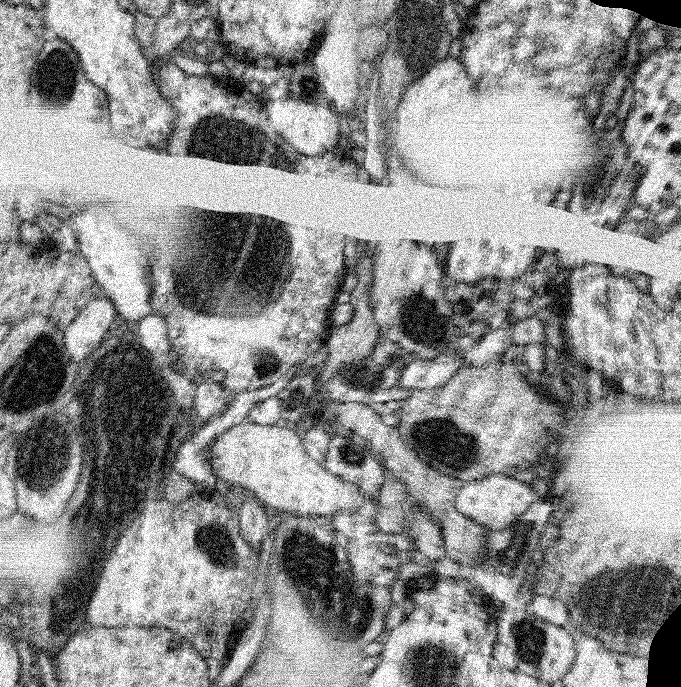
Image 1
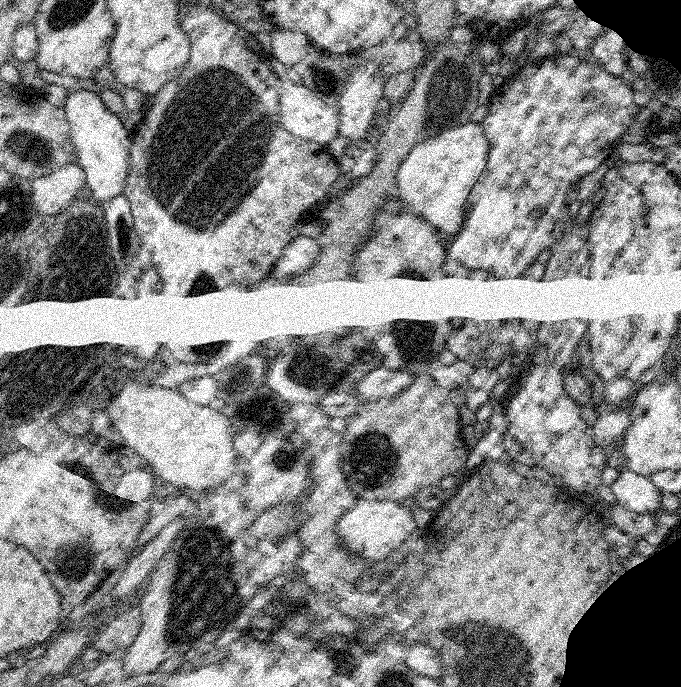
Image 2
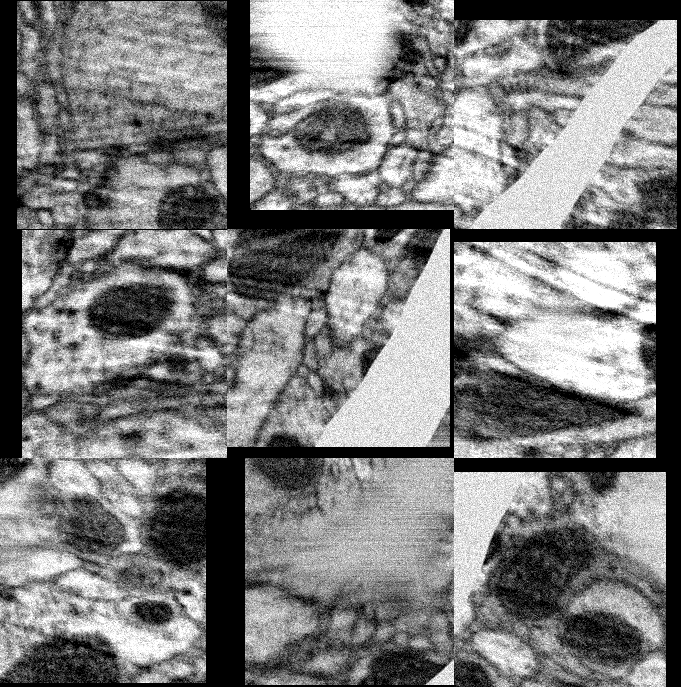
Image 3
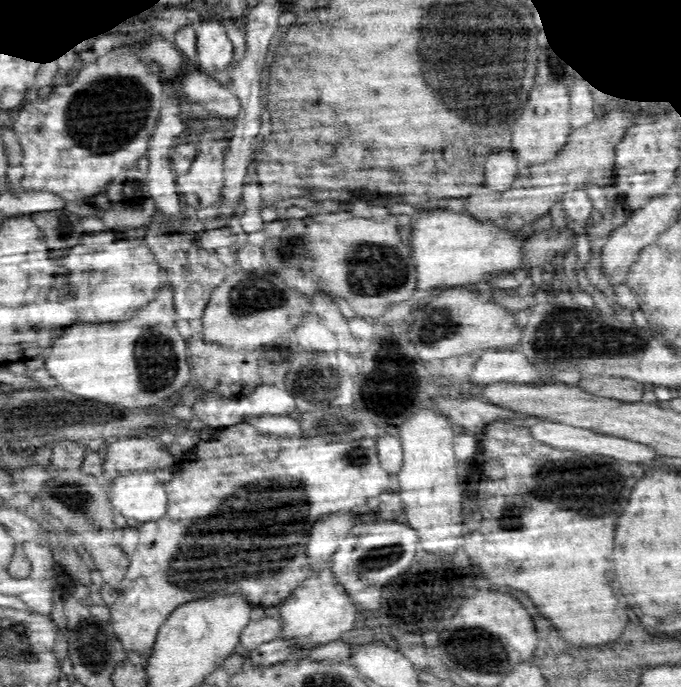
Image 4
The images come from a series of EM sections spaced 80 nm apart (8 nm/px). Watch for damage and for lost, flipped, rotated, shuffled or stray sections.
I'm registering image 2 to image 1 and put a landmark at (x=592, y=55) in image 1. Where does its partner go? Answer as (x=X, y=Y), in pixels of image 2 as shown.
(x=582, y=140)

